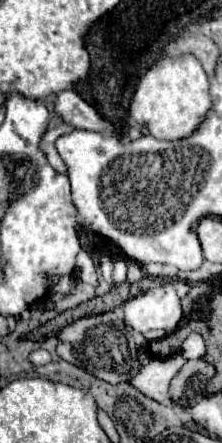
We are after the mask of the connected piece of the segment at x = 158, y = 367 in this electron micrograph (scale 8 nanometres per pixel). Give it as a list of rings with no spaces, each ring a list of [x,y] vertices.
[[[174,354],[168,358],[152,358],[148,364],[140,366],[140,370],[130,378],[130,384],[144,396],[158,400],[160,404],[174,406],[174,402],[168,398],[168,386],[184,362],[186,360],[182,358],[182,354]]]

